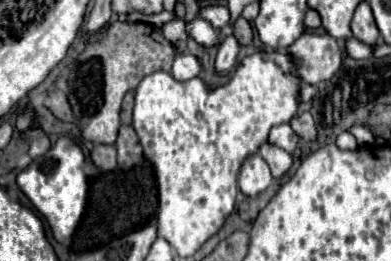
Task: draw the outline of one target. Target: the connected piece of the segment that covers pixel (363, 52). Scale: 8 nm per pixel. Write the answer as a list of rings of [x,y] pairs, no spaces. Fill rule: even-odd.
[[[347,38],[345,40],[345,50],[347,50],[349,58],[355,58],[355,60],[361,60],[361,58],[369,58],[371,56],[371,46],[359,42],[357,38]]]

